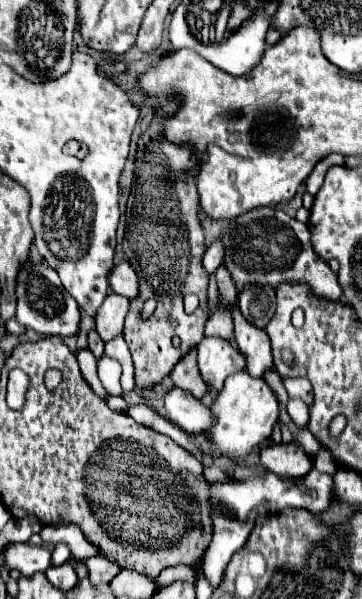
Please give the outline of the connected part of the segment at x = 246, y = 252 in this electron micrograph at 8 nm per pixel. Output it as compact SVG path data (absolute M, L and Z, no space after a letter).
M257 207L249 213L243 213L231 221L229 229L221 237L225 243L223 263L231 271L237 291L241 291L243 285L255 283L277 287L283 281L305 281L317 295L323 295L331 301L341 299L343 295L341 285L337 283L337 273L331 271L327 261L317 259L317 253L311 245L309 225L289 217L281 209Z

